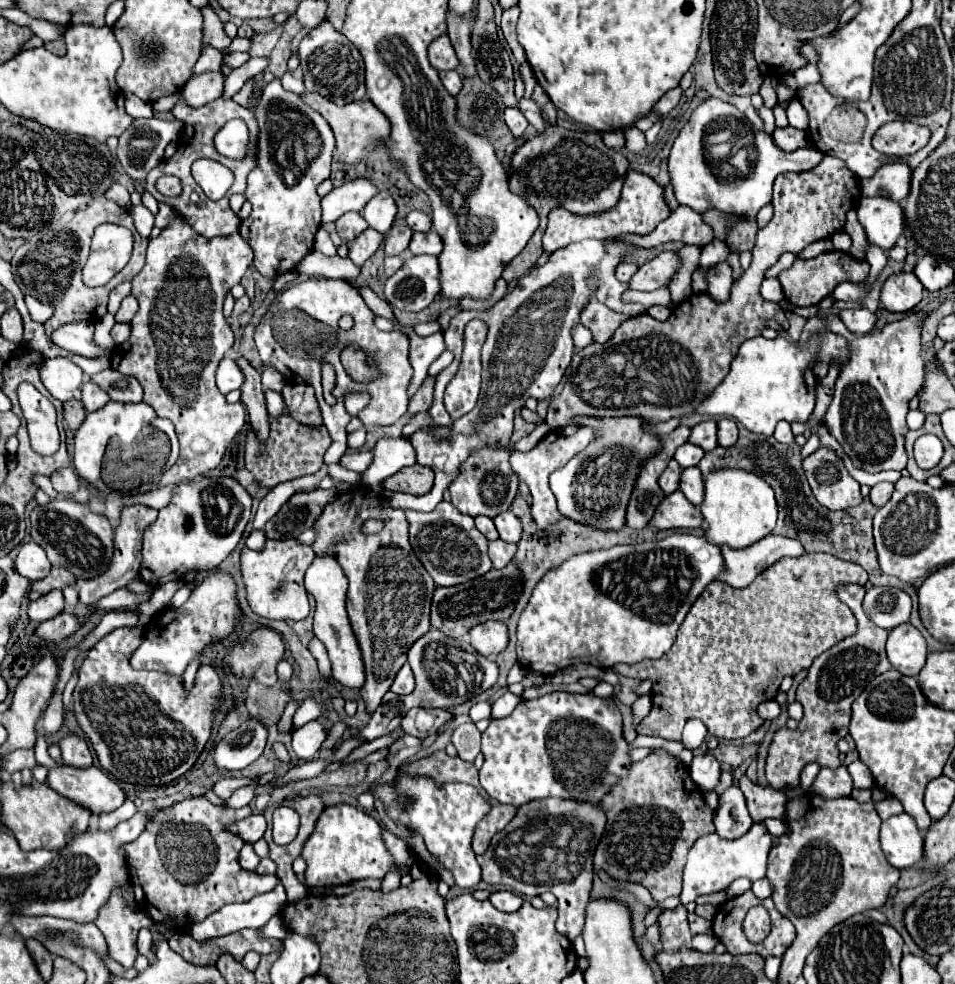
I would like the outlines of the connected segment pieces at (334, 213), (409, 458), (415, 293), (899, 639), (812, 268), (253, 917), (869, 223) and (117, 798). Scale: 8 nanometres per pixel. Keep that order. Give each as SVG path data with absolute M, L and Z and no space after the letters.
M357 177L341 187L335 187L329 195L321 199L323 223L335 223L341 215L349 211L361 211L367 205L367 201L377 193L377 185L367 177Z
M399 437L399 439L379 439L375 449L373 449L373 463L371 467L361 475L361 483L373 489L375 493L381 493L383 489L379 487L383 479L395 475L399 469L417 463L415 459L415 449L413 445Z
M413 255L385 281L383 295L391 307L421 311L439 293L439 261L431 255Z
M903 623L889 631L887 657L893 669L897 669L901 675L917 677L927 659L927 645L919 629L915 629L911 623Z
M829 251L821 253L815 259L795 259L795 263L779 273L779 281L785 293L785 299L795 305L795 307L809 307L817 305L821 299L831 295L831 291L843 283L843 281L855 281L855 283L865 283L869 277L869 265L867 261L857 261L849 253L841 251Z
M279 885L279 889L265 893L265 895L255 895L247 903L223 905L219 911L211 913L207 919L193 923L191 929L185 929L185 933L191 935L197 943L203 943L207 939L223 937L223 935L241 931L245 927L259 929L273 915L279 913L279 909L283 907L285 901L287 901L285 889L283 889L283 885Z
M861 199L857 205L857 215L871 245L879 245L887 251L895 247L905 223L899 203L889 199Z
M71 765L53 767L49 769L47 783L63 797L89 807L91 813L97 815L103 811L115 811L125 801L123 789L95 765L89 769L75 769Z

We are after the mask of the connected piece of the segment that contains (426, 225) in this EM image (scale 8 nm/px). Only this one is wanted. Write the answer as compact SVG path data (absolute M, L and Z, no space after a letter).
M411 211L405 217L405 221L413 231L429 231L431 229L431 217L423 211Z

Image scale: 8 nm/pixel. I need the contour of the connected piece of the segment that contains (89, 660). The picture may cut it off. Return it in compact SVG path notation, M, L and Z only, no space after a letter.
M143 625L121 627L105 635L93 649L87 651L83 665L79 669L79 683L73 691L75 717L91 741L97 759L105 771L115 779L133 783L133 785L167 785L187 773L199 759L205 743L211 737L213 713L219 709L219 703L225 701L223 681L217 675L215 667L201 665L193 681L193 689L185 693L183 677L157 671L135 671L129 663L131 655L143 641Z

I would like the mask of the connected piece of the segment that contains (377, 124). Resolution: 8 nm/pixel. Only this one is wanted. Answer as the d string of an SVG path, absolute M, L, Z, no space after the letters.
M307 93L303 97L303 101L307 101L315 111L319 111L325 121L331 125L335 139L337 139L337 159L343 163L359 163L363 161L381 141L381 135L389 133L389 125L387 125L387 117L383 117L383 113L379 113L379 109L375 109L375 105L371 105L369 101L359 101L359 103L347 103L343 107L337 107L333 101L317 95L317 93Z

